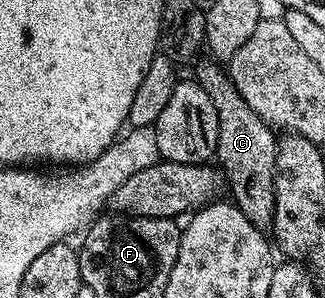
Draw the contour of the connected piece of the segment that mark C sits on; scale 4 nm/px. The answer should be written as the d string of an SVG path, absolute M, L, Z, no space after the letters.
M217 65L199 66L195 80L203 87L203 91L207 91L207 95L211 95L211 103L215 103L215 115L219 119L215 161L223 170L223 177L228 185L230 181L233 203L247 215L254 226L260 229L270 228L274 213L273 172L278 143L274 130L262 117L255 115L251 107L247 107L243 95L239 95L222 66L221 69Z

